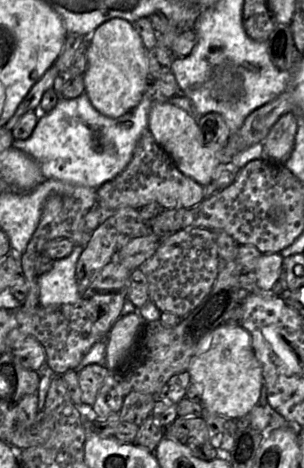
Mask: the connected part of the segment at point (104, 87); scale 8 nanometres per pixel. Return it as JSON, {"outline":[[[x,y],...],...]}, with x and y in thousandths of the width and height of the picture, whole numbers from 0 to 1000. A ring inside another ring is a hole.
{"outline":[[[372,38],[332,51],[293,75],[286,124],[276,199],[329,244],[388,252],[464,218],[490,165],[487,118],[434,49],[411,41]]]}

